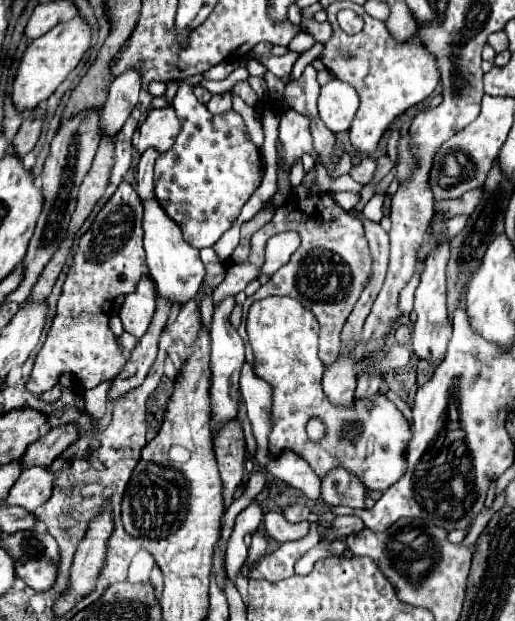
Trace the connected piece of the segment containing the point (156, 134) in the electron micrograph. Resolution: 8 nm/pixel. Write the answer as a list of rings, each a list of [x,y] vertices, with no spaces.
[[[170,106],[162,110],[152,110],[140,126],[140,138],[136,144],[138,154],[144,154],[148,148],[154,148],[160,154],[168,152],[174,144],[174,138],[178,136],[178,130],[180,122]]]

